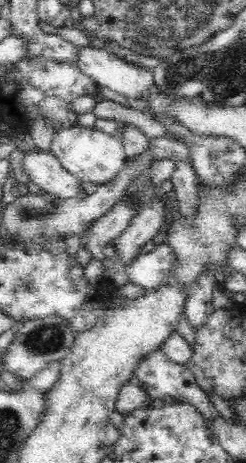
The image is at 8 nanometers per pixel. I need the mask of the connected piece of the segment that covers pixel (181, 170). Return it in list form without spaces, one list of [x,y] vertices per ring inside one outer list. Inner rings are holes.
[[[175,161],[171,179],[176,192],[179,209],[184,215],[192,215],[196,211],[197,203],[197,188],[195,181],[198,179],[194,168],[190,162]]]

